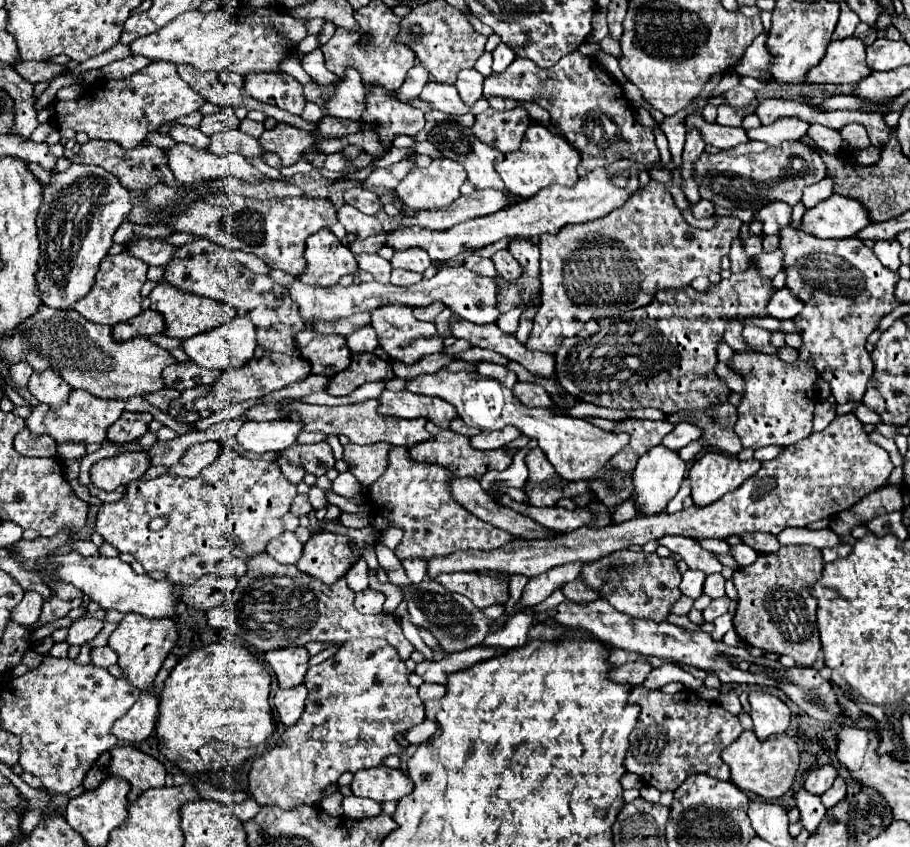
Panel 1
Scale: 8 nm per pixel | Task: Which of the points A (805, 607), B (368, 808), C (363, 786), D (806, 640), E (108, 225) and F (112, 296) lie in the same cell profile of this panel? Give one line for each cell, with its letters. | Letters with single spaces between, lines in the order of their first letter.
A D
B
C
E
F

